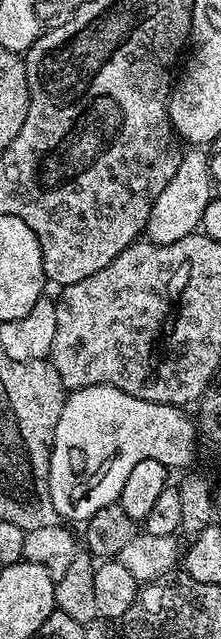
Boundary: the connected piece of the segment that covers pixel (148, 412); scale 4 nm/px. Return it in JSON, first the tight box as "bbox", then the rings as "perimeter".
{"bbox":[48,384,196,522],"perimeter":[[[111,384],[73,389],[66,397],[64,410],[60,410],[60,422],[56,422],[48,470],[52,506],[59,518],[85,522],[96,514],[96,510],[104,510],[104,506],[115,503],[120,490],[124,490],[128,474],[136,467],[136,462],[144,458],[156,458],[156,462],[164,462],[170,470],[184,467],[194,456],[196,424],[182,412],[185,411],[179,405],[148,402],[144,398],[124,394],[124,390]]]}

